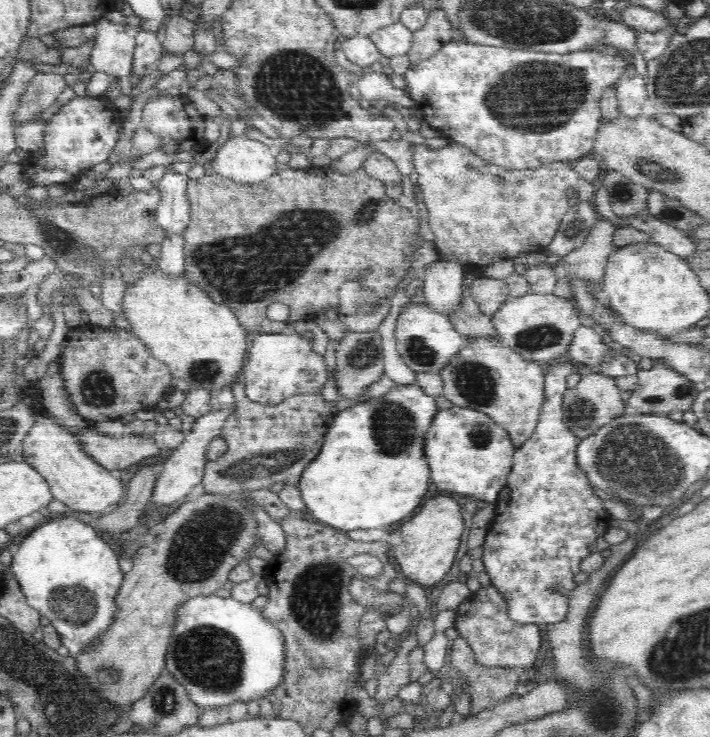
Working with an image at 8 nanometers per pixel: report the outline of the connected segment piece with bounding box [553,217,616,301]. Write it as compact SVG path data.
M600 217L592 226L592 230L582 246L568 252L565 257L561 257L553 265L557 277L554 296L573 301L567 285L570 278L574 277L593 280L594 283L598 283L597 292L602 292L601 284L604 268L607 266L606 258L610 256L611 251L616 250L615 244L612 242L614 232L616 232L615 225L609 219Z

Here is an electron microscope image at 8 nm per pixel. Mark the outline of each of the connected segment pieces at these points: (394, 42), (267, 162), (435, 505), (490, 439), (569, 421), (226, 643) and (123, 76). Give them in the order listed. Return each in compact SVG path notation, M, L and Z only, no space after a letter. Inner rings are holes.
M401 21L391 23L370 34L369 39L378 47L382 55L392 58L408 54L413 44L413 32Z
M230 138L212 160L215 174L240 184L255 184L270 179L280 167L274 149L256 140Z
M436 496L436 498L425 502L420 511L416 512L416 516L412 515L412 520L408 520L406 524L398 528L402 541L394 550L395 558L401 566L401 576L411 578L419 585L434 586L450 572L450 568L454 564L454 558L456 558L460 538L462 538L462 531L464 530L464 519L462 519L460 508L460 504L456 500L452 500L450 496Z
M454 403L451 409L436 410L426 434L423 448L428 460L430 476L436 488L446 492L474 496L495 503L513 467L516 451L508 431L494 423L485 412Z
M606 374L580 375L578 383L565 390L561 405L565 425L579 440L594 434L600 426L606 426L606 423L613 422L627 412L624 401L620 397L620 389L617 387L616 379Z
M210 594L195 595L178 606L165 669L200 708L259 701L279 686L283 663L284 639L280 631L250 603Z
M105 18L94 23L98 29L91 50L90 65L95 72L119 76L120 93L130 96L133 52L137 29L128 24L114 24Z

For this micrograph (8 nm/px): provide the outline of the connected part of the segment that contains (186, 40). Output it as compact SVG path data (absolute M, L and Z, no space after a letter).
M172 15L166 26L165 36L161 39L163 50L170 54L184 54L192 51L196 23L182 16Z

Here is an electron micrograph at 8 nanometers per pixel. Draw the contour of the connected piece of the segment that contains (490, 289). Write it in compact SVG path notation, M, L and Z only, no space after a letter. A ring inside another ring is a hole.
M480 277L470 286L471 296L475 298L480 310L493 315L510 298L509 288L505 280Z

